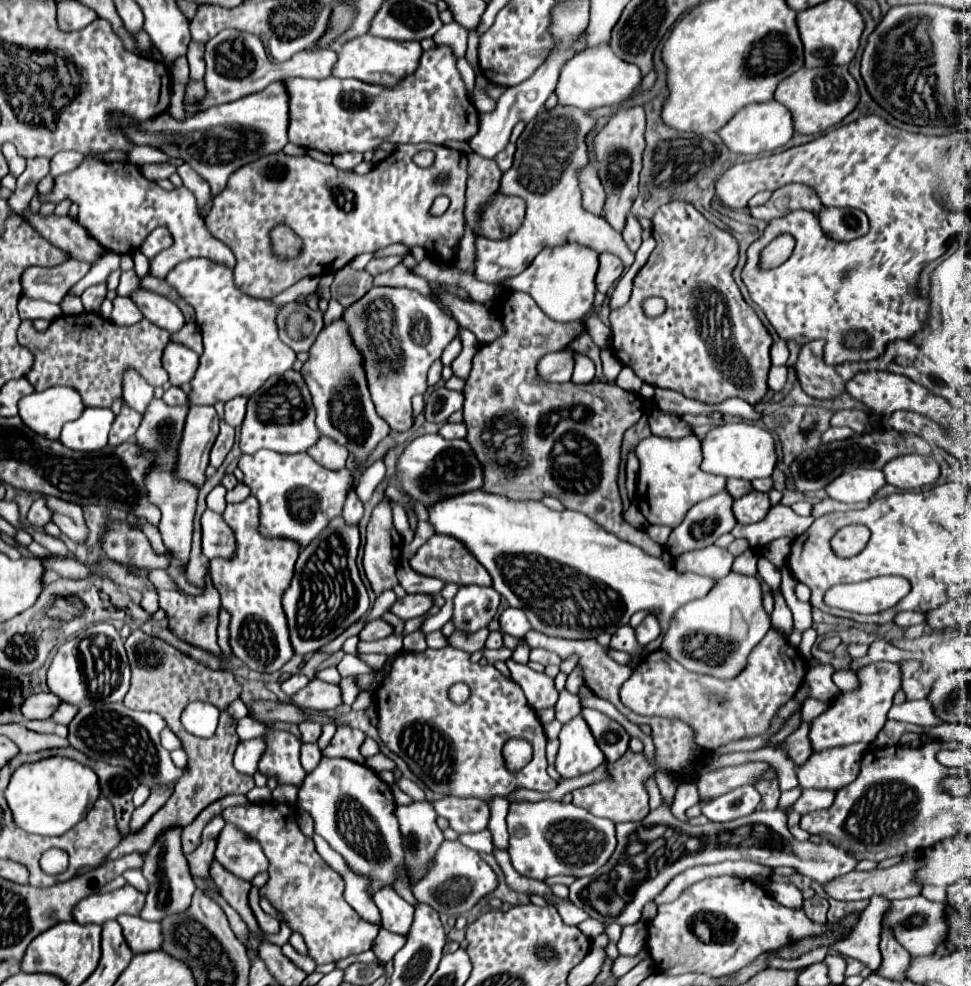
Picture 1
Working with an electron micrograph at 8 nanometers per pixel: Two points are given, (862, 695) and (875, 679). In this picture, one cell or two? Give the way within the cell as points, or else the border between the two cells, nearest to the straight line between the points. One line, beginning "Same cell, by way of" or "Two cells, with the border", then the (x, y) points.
Same cell, by way of (871, 689)

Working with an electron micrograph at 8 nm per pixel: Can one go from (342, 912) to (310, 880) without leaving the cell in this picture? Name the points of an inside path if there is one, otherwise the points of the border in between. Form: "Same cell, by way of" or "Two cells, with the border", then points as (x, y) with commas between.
Same cell, by way of (321, 898)

